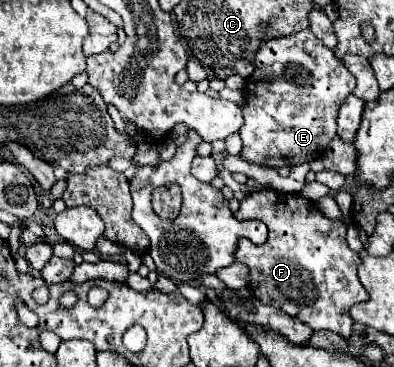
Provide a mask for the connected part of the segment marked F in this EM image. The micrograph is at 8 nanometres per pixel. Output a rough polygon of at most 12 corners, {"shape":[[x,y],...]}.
{"shape":[[249,194],[235,216],[253,296],[349,338],[369,296],[347,226],[299,194]]}

